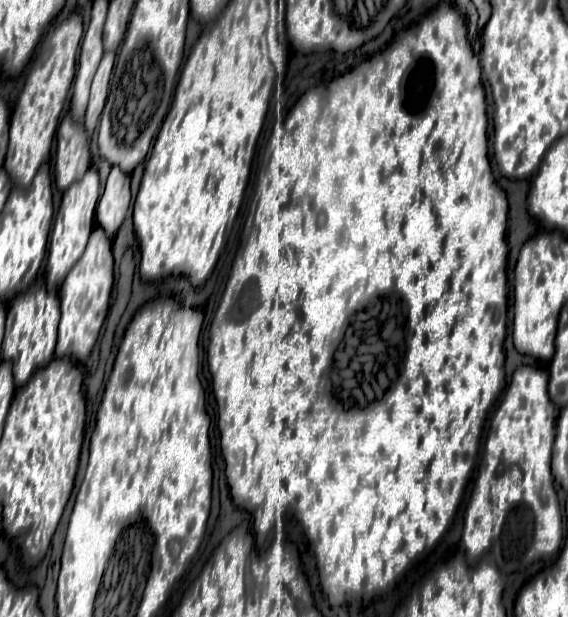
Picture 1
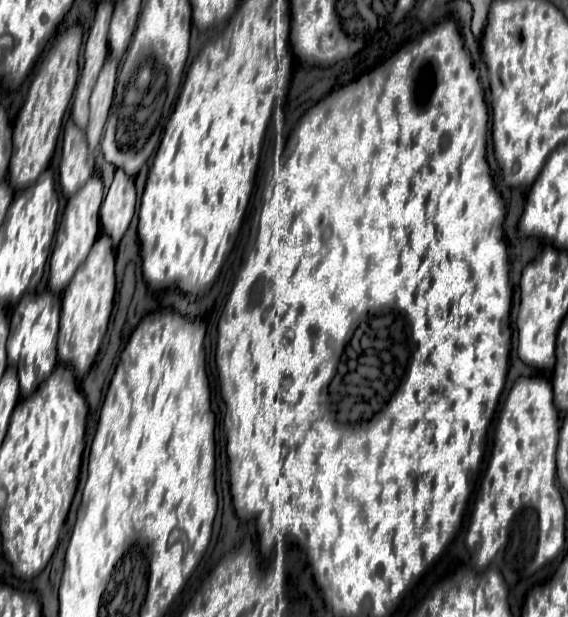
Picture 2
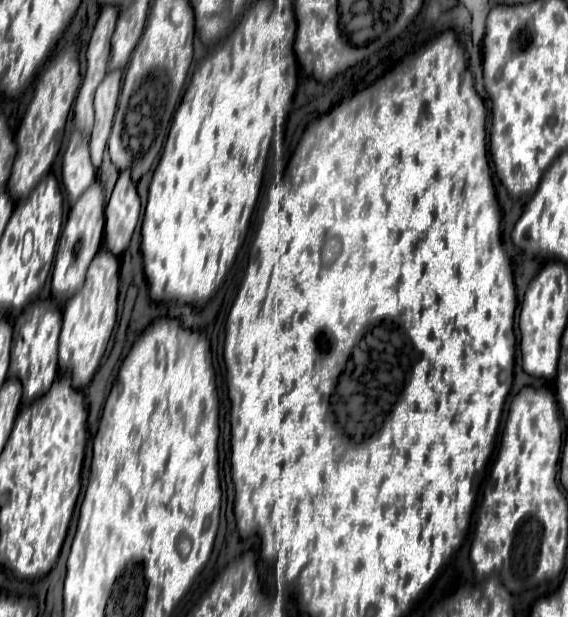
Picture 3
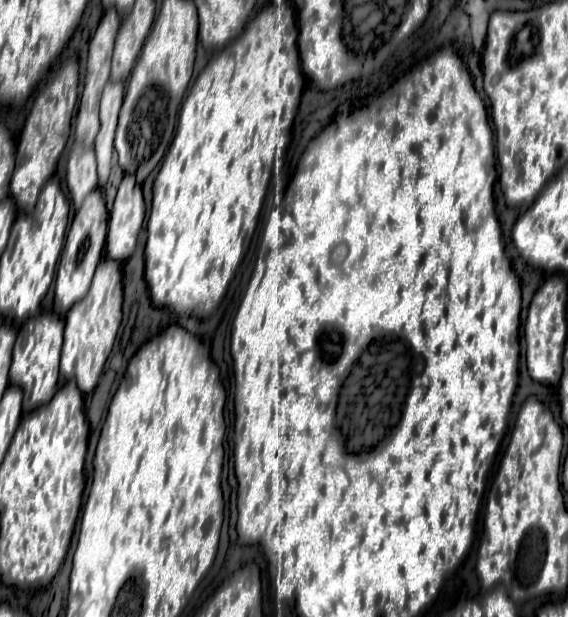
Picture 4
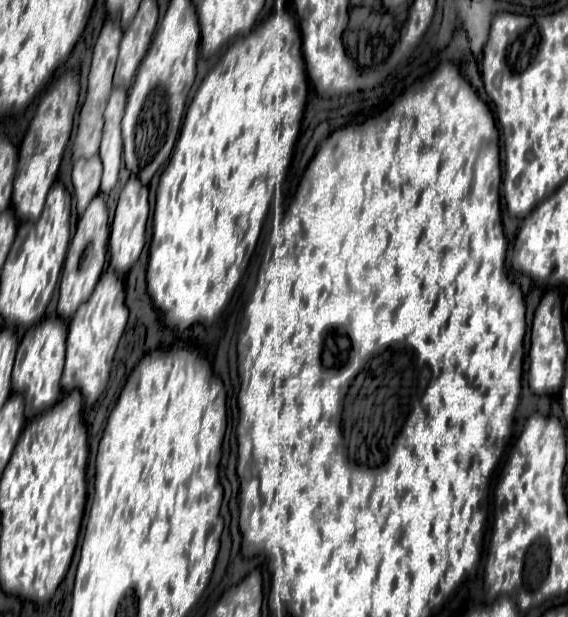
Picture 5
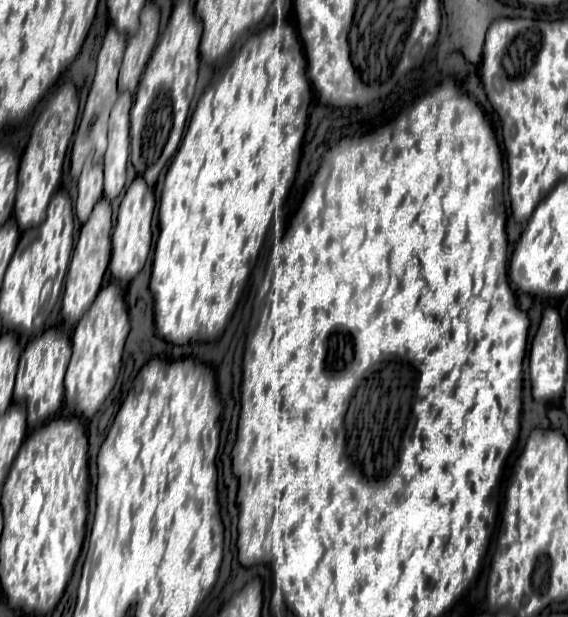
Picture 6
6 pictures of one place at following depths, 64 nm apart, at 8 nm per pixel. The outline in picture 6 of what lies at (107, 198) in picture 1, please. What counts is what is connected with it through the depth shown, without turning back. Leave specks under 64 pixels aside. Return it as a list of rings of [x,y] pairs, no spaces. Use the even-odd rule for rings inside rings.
[[[140,176],[134,178],[134,182],[128,186],[122,202],[120,202],[120,210],[118,210],[118,218],[116,218],[116,226],[112,232],[112,260],[110,260],[110,276],[126,286],[130,284],[130,280],[142,270],[148,250],[150,250],[150,242],[152,242],[152,214],[154,214],[154,196],[152,190],[144,184],[144,180]]]

